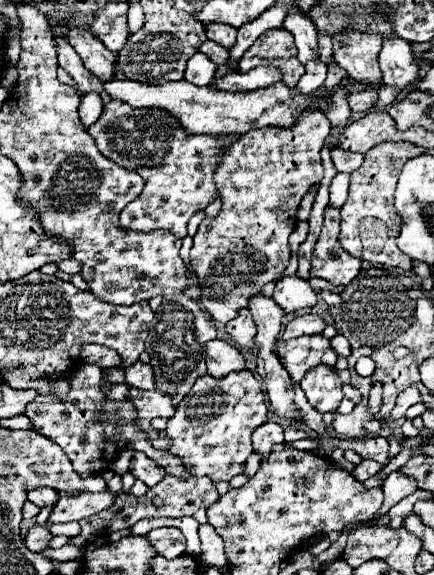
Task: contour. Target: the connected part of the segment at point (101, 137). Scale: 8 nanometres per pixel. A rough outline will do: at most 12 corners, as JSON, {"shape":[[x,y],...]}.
{"shape":[[111,99],[87,131],[145,181],[125,229],[169,229],[219,197],[239,135],[189,135],[163,109]]}

